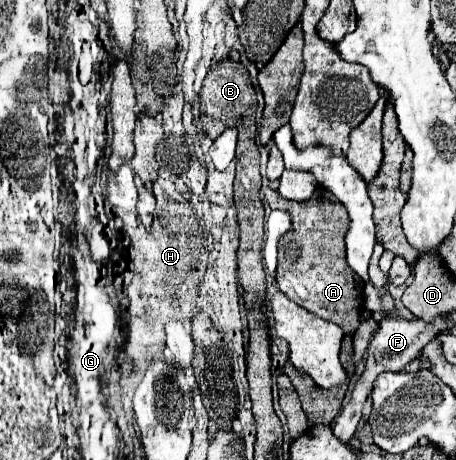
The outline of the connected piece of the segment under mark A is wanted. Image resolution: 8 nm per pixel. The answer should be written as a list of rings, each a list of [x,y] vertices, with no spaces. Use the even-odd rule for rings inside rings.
[[[266,190],[266,200],[270,208],[288,210],[292,214],[294,228],[284,234],[278,244],[278,272],[276,282],[280,290],[308,312],[338,324],[344,334],[354,334],[360,324],[362,304],[364,304],[364,282],[346,262],[346,232],[350,228],[350,218],[340,200],[332,200],[326,192],[318,190],[314,198],[306,202],[290,202],[278,196],[276,190]]]

